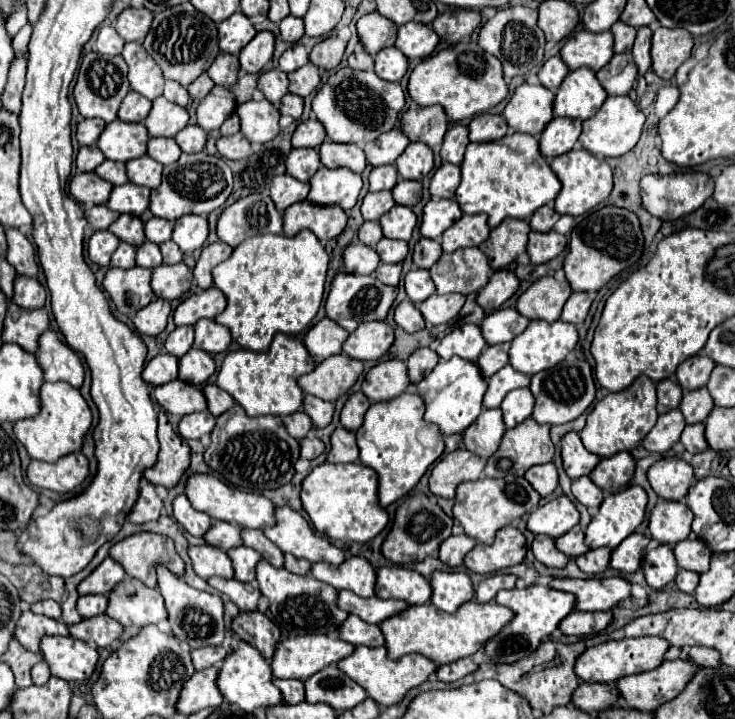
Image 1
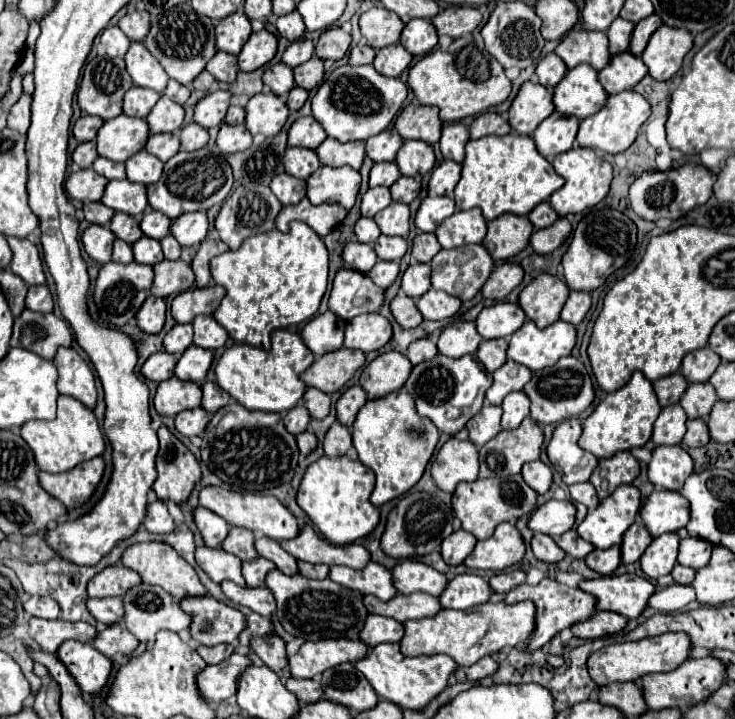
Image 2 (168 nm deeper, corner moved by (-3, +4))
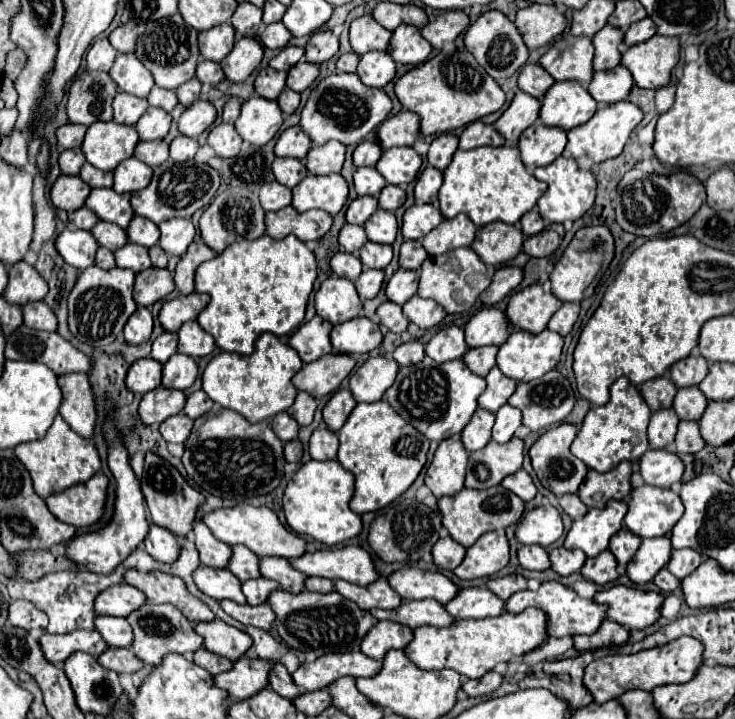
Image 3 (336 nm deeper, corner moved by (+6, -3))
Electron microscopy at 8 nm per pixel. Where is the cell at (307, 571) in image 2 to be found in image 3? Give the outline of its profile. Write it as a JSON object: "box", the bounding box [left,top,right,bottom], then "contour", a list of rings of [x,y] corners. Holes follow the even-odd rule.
{"box":[306,578,334,594],"contour":[[[308,578],[306,580],[306,588],[312,592],[322,592],[328,594],[334,590],[334,582],[332,580],[324,580],[324,578]]]}

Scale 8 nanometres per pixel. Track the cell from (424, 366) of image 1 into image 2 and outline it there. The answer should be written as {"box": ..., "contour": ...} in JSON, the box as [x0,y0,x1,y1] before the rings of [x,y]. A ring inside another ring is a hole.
{"box":[407,339,439,365],"contour":[[[419,339],[419,341],[413,341],[407,349],[407,357],[413,365],[421,363],[421,361],[429,361],[431,357],[435,357],[439,351],[437,351],[437,345],[429,339]]]}

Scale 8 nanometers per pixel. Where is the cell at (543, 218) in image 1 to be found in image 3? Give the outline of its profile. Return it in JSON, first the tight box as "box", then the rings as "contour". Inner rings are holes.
{"box":[520,210,544,238],"contour":[[[530,210],[530,212],[526,212],[526,214],[520,218],[520,226],[522,226],[522,234],[528,238],[528,236],[534,236],[534,234],[542,232],[544,220],[540,218],[540,214],[538,214],[536,210]]]}

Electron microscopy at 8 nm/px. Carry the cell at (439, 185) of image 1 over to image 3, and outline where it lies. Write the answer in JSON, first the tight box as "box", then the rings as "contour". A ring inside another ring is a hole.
{"box":[414,166,442,206],"contour":[[[426,166],[414,186],[414,196],[418,202],[436,206],[440,186],[442,186],[442,172],[436,170],[434,166]]]}

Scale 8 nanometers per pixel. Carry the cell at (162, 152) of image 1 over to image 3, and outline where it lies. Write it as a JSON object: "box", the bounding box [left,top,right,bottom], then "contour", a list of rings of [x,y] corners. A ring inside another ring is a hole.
{"box":[134,140,168,168],"contour":[[[166,140],[138,142],[138,146],[134,150],[134,158],[142,160],[150,168],[156,168],[158,164],[166,162],[166,158],[168,158],[168,142]]]}

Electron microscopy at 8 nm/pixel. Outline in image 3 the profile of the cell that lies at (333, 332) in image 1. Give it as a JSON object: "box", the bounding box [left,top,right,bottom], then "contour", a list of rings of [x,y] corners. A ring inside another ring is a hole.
{"box":[290,316,332,362],"contour":[[[314,316],[310,322],[304,322],[292,336],[290,346],[298,352],[302,362],[314,362],[320,356],[332,352],[330,346],[332,324],[320,316]]]}

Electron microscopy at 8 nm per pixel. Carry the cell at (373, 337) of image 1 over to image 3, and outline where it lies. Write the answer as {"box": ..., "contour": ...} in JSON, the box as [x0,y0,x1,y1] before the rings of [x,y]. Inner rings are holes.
{"box":[330,316,382,354],"contour":[[[358,316],[334,326],[330,342],[340,354],[366,354],[382,344],[382,330],[370,318]]]}

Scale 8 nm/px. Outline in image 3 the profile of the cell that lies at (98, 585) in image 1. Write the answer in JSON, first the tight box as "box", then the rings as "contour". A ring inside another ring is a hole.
{"box":[96,584,146,618],"contour":[[[116,584],[116,588],[106,588],[96,598],[96,612],[100,616],[128,618],[134,610],[144,606],[146,596],[130,584]]]}

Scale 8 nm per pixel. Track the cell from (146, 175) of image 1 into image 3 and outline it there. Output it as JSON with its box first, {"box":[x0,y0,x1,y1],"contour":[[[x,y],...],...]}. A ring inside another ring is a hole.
{"box":[114,158,152,194],"contour":[[[126,158],[114,168],[114,190],[118,194],[138,192],[150,184],[152,168],[136,158]]]}

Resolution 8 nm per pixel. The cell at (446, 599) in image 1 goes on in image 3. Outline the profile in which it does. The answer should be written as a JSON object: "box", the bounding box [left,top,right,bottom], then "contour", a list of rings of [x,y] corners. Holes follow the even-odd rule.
{"box":[446,588,506,618],"contour":[[[462,588],[454,600],[446,604],[446,610],[454,618],[488,618],[500,616],[504,612],[506,602],[500,600],[488,588]]]}

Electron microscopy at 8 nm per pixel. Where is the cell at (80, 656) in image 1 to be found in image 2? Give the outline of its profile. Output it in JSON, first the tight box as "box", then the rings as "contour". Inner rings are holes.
{"box":[57,641,111,693],"contour":[[[65,641],[57,649],[59,661],[69,669],[81,691],[97,693],[111,673],[111,659],[97,651],[91,643]]]}

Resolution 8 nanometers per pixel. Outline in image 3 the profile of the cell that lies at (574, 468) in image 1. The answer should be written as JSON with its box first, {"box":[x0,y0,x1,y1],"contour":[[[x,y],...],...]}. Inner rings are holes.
{"box":[530,424,588,496],"contour":[[[560,424],[548,432],[544,432],[530,448],[530,462],[532,462],[532,468],[540,480],[540,484],[544,488],[548,488],[550,492],[554,492],[556,496],[562,496],[562,494],[568,494],[568,492],[578,492],[588,468],[582,460],[578,460],[572,452],[570,452],[570,446],[574,442],[578,434],[578,428],[574,424]]]}

